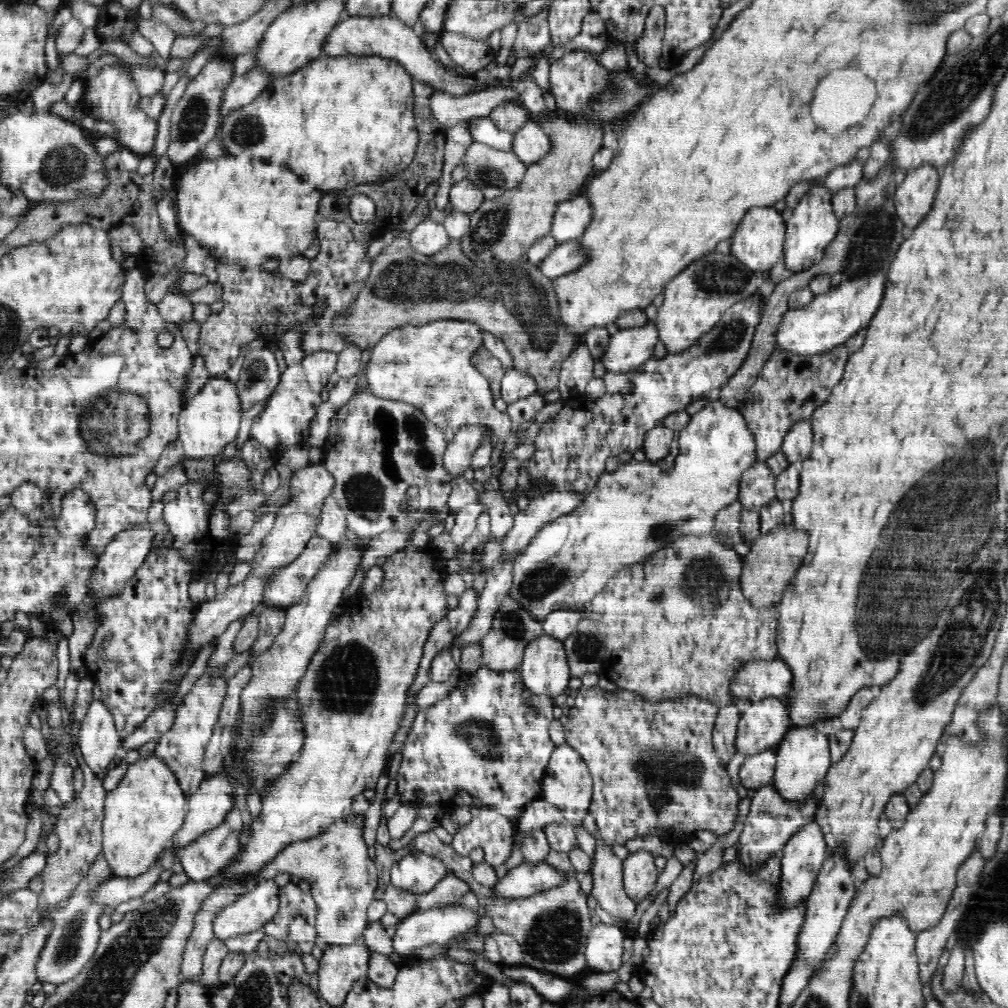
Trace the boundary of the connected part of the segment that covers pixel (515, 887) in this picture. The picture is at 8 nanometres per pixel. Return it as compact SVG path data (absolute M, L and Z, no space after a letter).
M524 862L510 869L491 888L501 898L514 899L550 889L562 881L563 876L557 874L549 864Z

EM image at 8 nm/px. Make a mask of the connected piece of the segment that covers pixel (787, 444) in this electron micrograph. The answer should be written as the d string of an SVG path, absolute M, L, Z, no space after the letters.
M810 420L798 422L784 437L781 452L792 463L801 463L810 457L813 445L812 423Z

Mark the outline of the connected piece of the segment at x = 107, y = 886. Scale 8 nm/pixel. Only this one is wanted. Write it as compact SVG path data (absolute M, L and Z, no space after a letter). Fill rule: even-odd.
M168 848L164 856L150 868L148 872L134 876L134 878L110 878L102 884L98 884L96 890L88 891L87 887L81 887L80 892L74 892L74 896L68 898L68 904L64 908L58 908L54 912L54 930L46 939L42 952L36 962L36 976L41 983L64 984L64 981L72 980L93 957L96 952L98 940L101 936L101 928L98 925L98 918L104 914L106 907L115 908L122 902L128 902L133 898L143 897L143 894L150 890L160 878L164 870L172 868L174 862L178 862L178 856Z

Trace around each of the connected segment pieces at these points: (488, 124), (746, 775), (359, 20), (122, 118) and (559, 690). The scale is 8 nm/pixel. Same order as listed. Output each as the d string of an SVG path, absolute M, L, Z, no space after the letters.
M480 117L468 121L468 129L474 137L474 142L482 143L496 150L513 152L511 141L514 137L512 131L500 130L490 117Z
M776 747L768 748L760 754L749 756L738 770L738 778L742 786L758 791L773 782L776 764Z
M389 14L383 17L344 17L342 22L334 26L334 30L326 38L323 52L333 57L344 55L372 56L378 55L382 59L390 59L400 63L408 76L418 83L428 83L428 86L442 90L442 93L454 94L455 97L476 92L482 84L474 82L472 78L462 78L456 72L438 66L432 58L430 50L426 50L426 42L422 36L414 32L413 27L403 23L398 17Z
M104 65L92 76L85 76L83 79L83 91L77 104L88 116L103 120L115 126L115 133L111 138L116 140L122 148L131 150L141 156L151 153L155 145L157 134L157 118L152 118L140 107L138 100L142 96L138 93L138 87L128 71L128 65Z
M544 633L528 643L519 671L528 691L555 697L568 693L571 672L564 643Z

